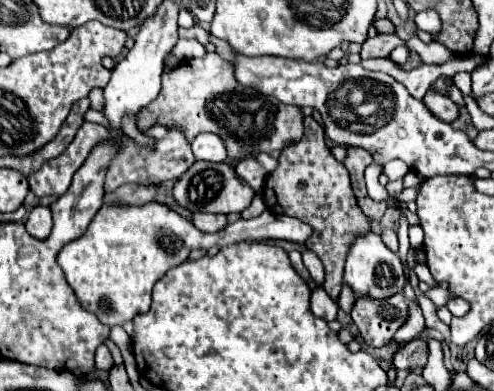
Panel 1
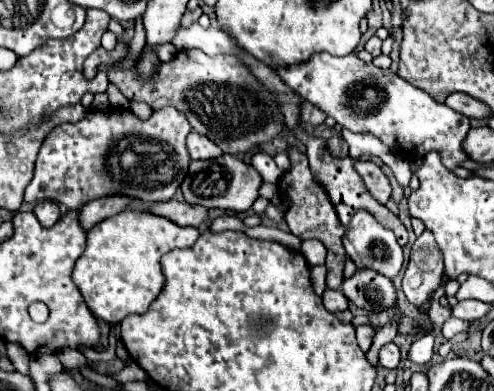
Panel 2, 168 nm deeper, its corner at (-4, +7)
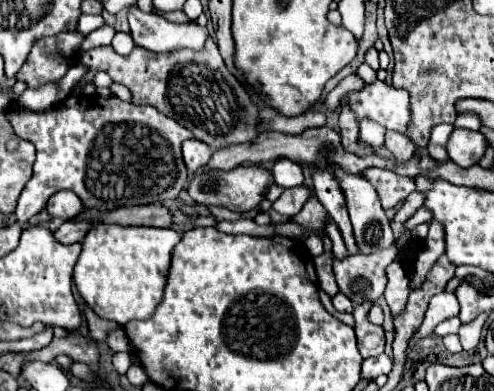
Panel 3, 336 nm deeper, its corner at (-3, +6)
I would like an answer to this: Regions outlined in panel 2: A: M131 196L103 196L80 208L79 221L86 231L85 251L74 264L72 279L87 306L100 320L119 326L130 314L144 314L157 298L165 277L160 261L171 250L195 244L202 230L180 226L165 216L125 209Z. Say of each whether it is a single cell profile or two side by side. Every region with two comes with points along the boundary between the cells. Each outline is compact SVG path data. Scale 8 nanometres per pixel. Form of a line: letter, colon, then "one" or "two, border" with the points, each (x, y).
A: two, border (125, 209), (98, 221), (86, 231)

